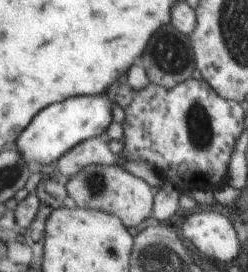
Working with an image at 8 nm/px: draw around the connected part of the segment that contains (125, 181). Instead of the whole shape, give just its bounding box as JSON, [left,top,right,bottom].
[66,164,154,228]

